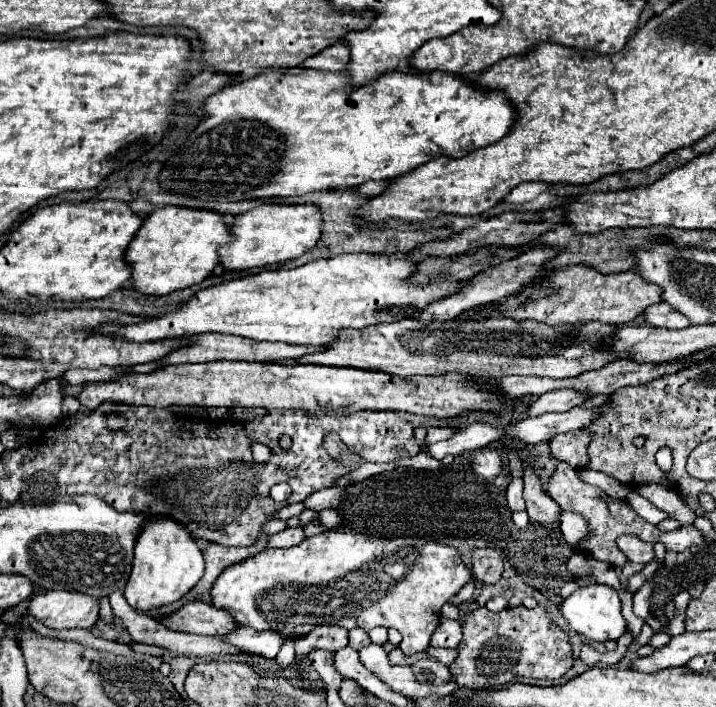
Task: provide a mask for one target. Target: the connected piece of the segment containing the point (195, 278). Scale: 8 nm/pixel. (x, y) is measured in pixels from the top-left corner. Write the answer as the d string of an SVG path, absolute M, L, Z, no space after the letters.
M168 205L162 209L154 209L142 223L142 229L130 243L126 251L126 261L132 263L132 281L134 287L146 295L166 295L176 289L192 287L196 283L202 283L208 275L212 275L214 267L220 265L218 249L226 243L230 243L234 237L230 233L230 227L224 223L224 213L208 211L208 209L192 209L192 207L178 207Z

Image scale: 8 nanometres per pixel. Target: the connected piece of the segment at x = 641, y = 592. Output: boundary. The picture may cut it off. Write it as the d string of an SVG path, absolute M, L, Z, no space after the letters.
M650 578L638 591L633 594L633 606L635 607L636 615L637 613L648 613L647 615L649 615L649 598L652 594L653 587L653 580Z

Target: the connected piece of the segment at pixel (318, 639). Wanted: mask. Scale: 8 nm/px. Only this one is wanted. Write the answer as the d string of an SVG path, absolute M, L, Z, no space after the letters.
M316 625L306 637L295 641L296 659L304 658L312 649L330 649L338 651L348 645L348 631L342 627L328 627Z

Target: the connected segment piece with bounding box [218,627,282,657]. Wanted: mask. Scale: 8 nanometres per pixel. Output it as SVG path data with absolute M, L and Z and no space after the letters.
M242 627L238 633L230 633L230 637L218 637L230 645L238 645L238 649L250 653L262 653L266 657L276 657L282 645L282 635L276 631L254 631L252 627Z

